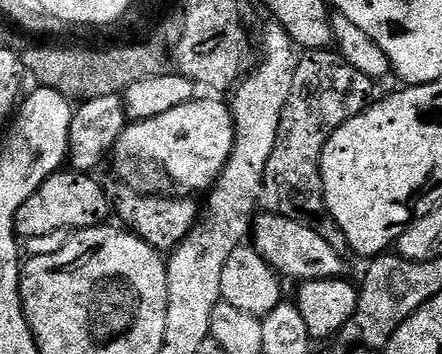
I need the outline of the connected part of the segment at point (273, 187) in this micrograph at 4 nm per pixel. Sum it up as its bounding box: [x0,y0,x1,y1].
[259,48,375,254]

